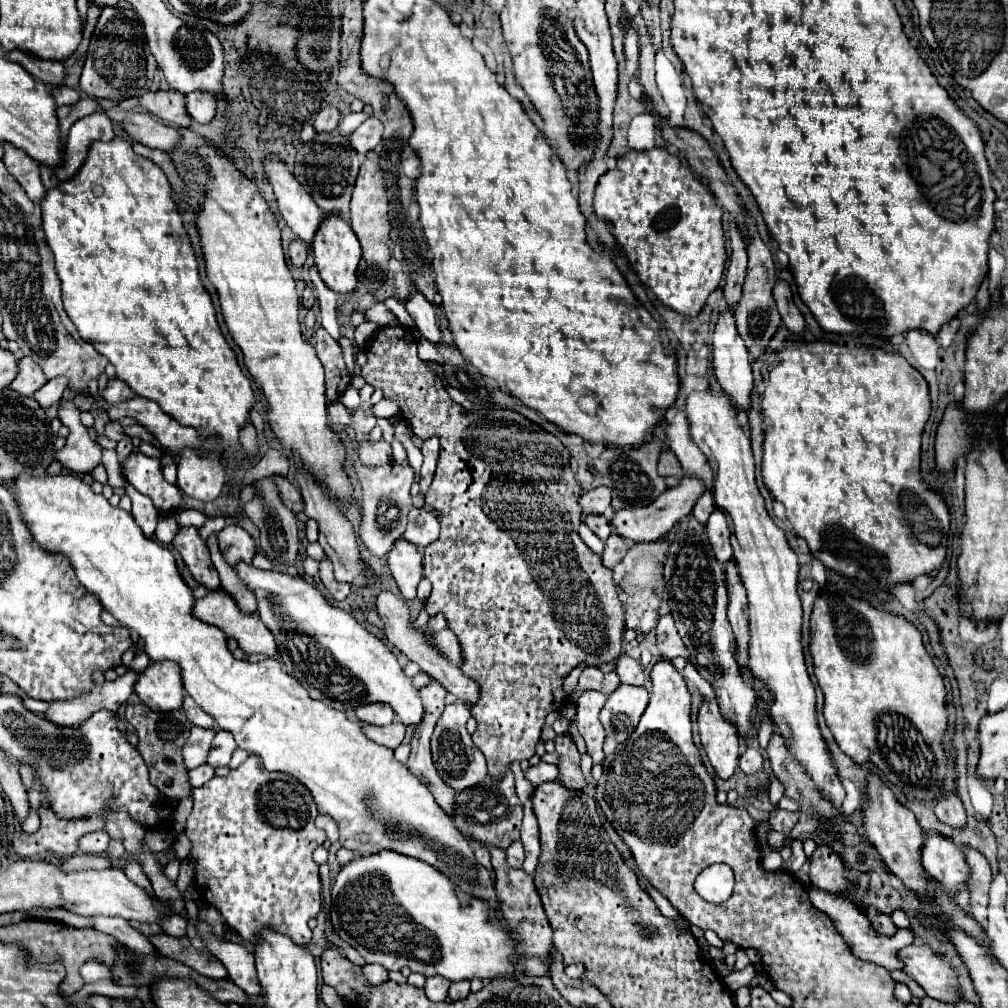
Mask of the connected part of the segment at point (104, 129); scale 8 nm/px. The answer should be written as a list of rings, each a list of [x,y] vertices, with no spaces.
[[[93,114],[93,116],[77,120],[71,126],[71,132],[68,134],[63,166],[59,166],[55,171],[58,180],[67,180],[79,170],[79,166],[83,164],[83,160],[87,156],[87,148],[93,140],[109,142],[113,136],[115,136],[115,128],[107,114],[105,114],[105,118],[99,114]]]

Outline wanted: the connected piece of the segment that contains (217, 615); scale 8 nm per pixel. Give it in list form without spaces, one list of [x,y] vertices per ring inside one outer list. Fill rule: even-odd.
[[[225,590],[209,592],[205,598],[195,602],[195,616],[203,618],[203,622],[207,622],[207,624],[219,626],[227,634],[227,638],[235,638],[247,654],[263,654],[267,658],[279,658],[279,650],[275,646],[275,638],[273,638],[271,630],[267,630],[263,626],[263,622],[259,620],[259,616],[255,612],[243,612],[239,608],[237,600],[229,592],[225,592]]]

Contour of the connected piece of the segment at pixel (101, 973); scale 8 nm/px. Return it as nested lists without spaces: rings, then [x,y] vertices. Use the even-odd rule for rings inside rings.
[[[89,960],[83,970],[81,970],[85,982],[97,982],[97,980],[111,980],[111,970],[107,970],[105,966],[101,966],[95,960]]]

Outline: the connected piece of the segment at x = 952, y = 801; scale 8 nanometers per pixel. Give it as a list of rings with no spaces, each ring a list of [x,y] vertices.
[[[945,792],[933,810],[941,822],[945,822],[953,828],[965,826],[965,810],[963,810],[963,804],[955,792]]]

